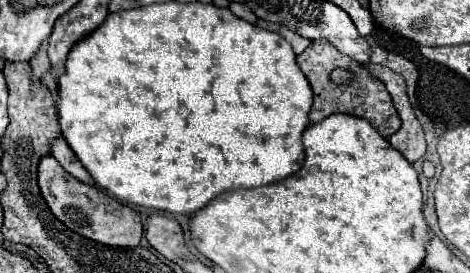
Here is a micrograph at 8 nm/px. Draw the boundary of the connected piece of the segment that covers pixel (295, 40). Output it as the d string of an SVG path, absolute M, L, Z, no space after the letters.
M281 26L281 28L279 28L279 34L281 34L281 36L283 36L291 46L293 46L293 52L295 52L295 54L301 54L301 52L303 52L303 50L307 50L307 48L309 48L309 44L311 44L307 38L303 38L303 36L295 34L293 30L289 30L289 28L285 28L285 26Z

